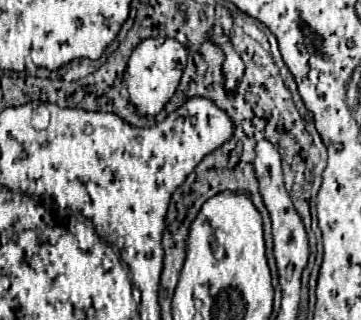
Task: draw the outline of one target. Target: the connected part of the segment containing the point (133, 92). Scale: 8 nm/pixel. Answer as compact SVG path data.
M166 36L146 38L136 46L136 50L128 60L124 80L128 86L130 102L138 108L142 116L156 116L164 108L164 104L172 98L172 94L178 88L182 70L186 66L186 56L188 56L188 50L178 40L172 40Z

